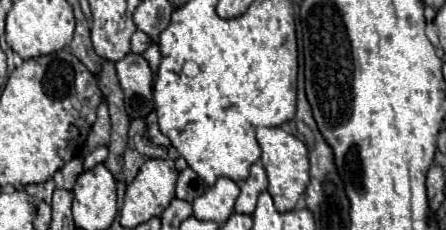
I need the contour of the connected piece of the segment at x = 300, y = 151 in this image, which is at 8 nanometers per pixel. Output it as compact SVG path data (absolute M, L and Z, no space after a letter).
M259 127L257 141L261 145L261 161L269 177L267 191L271 193L277 211L291 211L309 183L309 157L307 147L295 135L285 133L281 127Z

